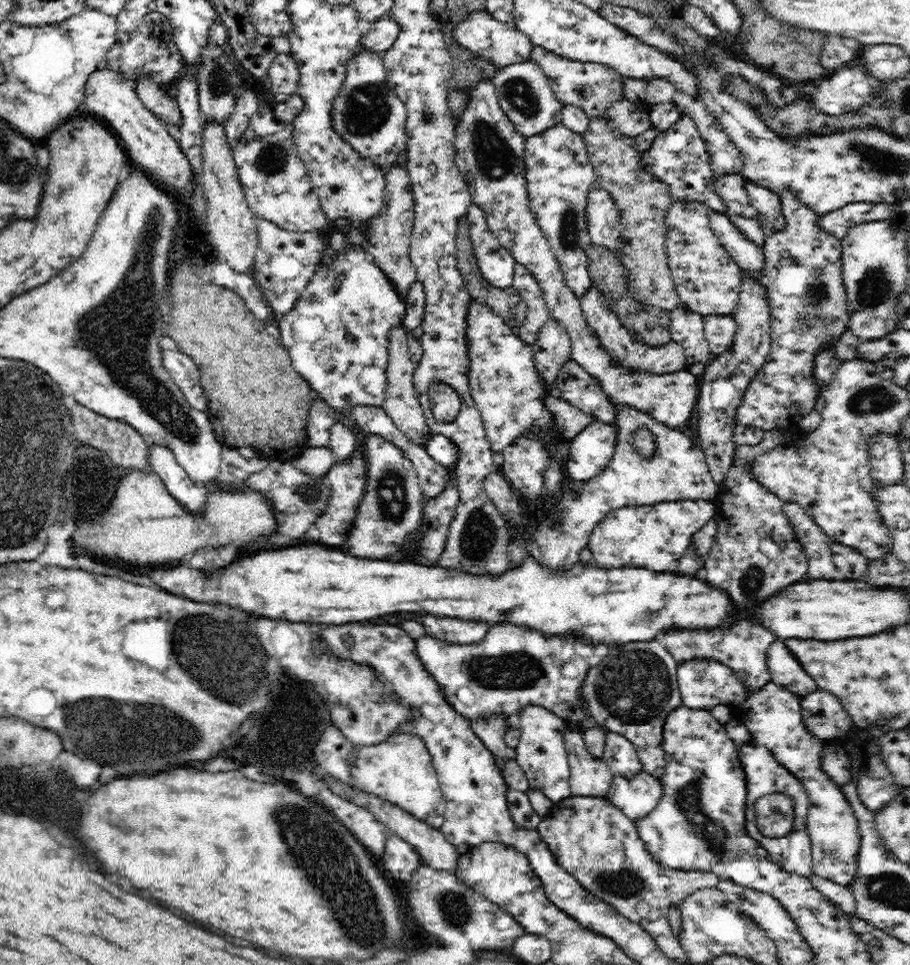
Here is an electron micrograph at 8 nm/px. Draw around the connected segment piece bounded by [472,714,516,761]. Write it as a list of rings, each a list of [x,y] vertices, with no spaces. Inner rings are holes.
[[[491,714],[488,718],[479,718],[472,722],[473,732],[482,739],[484,745],[500,758],[512,761],[516,751],[506,745],[504,736],[511,723],[505,714]]]

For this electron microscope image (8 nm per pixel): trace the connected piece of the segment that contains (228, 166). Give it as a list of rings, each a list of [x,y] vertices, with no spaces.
[[[216,121],[204,122],[201,135],[202,170],[199,174],[206,213],[208,239],[214,247],[214,256],[228,264],[234,271],[250,273],[257,254],[258,228],[261,218],[254,214],[246,202],[238,169],[234,163],[232,146],[226,137],[225,125]]]

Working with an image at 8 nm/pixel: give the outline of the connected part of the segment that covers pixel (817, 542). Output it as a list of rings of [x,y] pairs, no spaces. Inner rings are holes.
[[[787,502],[783,506],[783,512],[810,562],[808,564],[810,572],[806,572],[808,578],[834,580],[838,568],[832,562],[832,553],[829,548],[832,542],[831,538],[820,529],[818,523],[814,522],[800,504]]]

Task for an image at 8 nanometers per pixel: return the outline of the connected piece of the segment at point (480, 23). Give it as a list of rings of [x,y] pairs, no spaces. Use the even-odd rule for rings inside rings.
[[[486,8],[466,14],[466,18],[454,30],[454,39],[464,48],[485,58],[497,69],[506,68],[510,64],[524,64],[531,60],[533,44],[526,34],[523,34],[513,22],[496,20]]]

